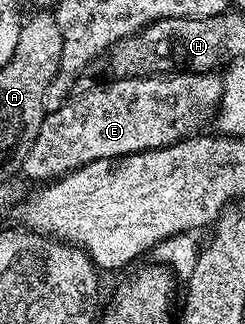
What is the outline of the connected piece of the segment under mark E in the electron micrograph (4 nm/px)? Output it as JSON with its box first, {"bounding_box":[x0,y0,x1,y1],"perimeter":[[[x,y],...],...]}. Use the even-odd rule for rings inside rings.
{"bounding_box":[22,71,223,182],"perimeter":[[[218,71],[169,72],[157,76],[134,76],[132,80],[112,79],[110,83],[104,88],[83,92],[79,97],[76,95],[57,110],[44,115],[41,130],[29,154],[25,154],[22,175],[41,180],[39,182],[49,182],[94,160],[148,152],[154,148],[176,144],[178,140],[186,140],[196,135],[207,119],[210,121],[216,115],[223,94],[223,76]]]}

